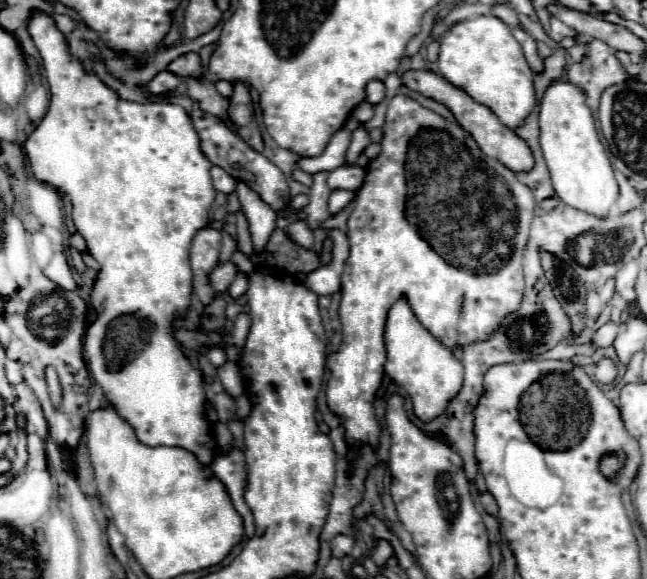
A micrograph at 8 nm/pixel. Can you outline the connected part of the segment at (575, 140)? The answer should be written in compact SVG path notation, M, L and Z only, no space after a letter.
M562 77L552 79L540 101L538 119L540 119L540 147L556 195L570 207L604 217L618 197L618 183L614 179L608 153L596 133L594 117L586 103L584 89Z

